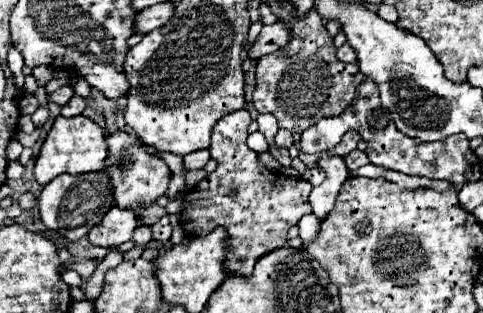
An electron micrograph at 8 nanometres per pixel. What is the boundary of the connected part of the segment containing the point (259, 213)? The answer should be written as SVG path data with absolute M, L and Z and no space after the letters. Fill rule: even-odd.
M237 110L215 124L209 152L217 160L217 168L185 194L179 216L187 236L207 236L217 226L223 226L227 232L225 272L245 278L251 276L253 266L261 256L285 246L287 230L295 226L301 216L311 212L309 194L313 190L307 180L287 178L259 166L257 154L249 150L245 142L249 122L249 112ZM245 173L251 174L245 178ZM233 190L235 196L229 196Z

